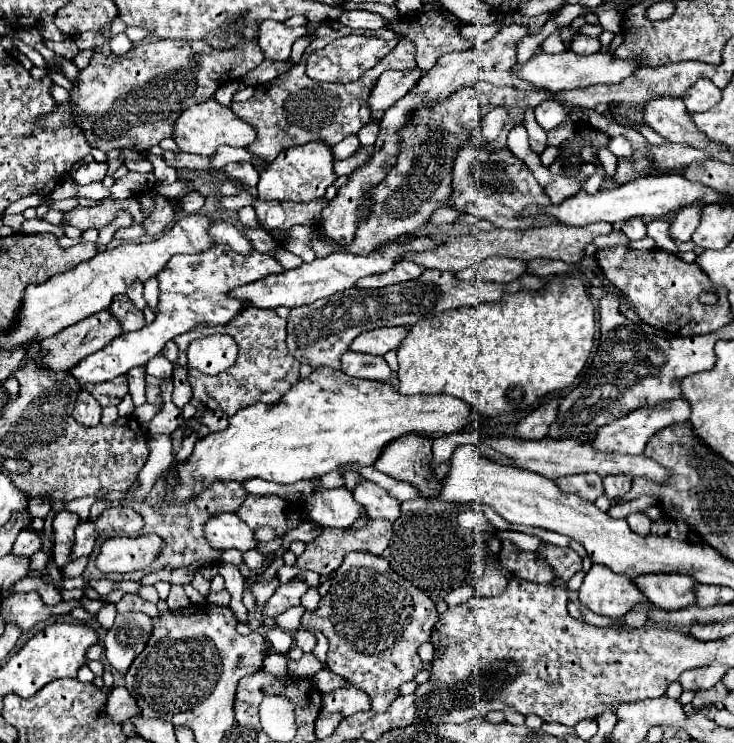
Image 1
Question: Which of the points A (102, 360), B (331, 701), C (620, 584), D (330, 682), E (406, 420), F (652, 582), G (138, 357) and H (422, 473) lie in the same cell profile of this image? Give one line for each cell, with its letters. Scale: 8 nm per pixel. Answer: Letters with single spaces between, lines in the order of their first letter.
A G
B
C
D
E
F
H

